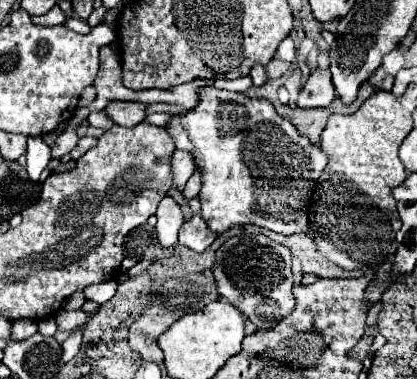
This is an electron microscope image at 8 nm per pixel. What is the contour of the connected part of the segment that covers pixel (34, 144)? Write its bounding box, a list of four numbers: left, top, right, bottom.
[26,138,50,182]

